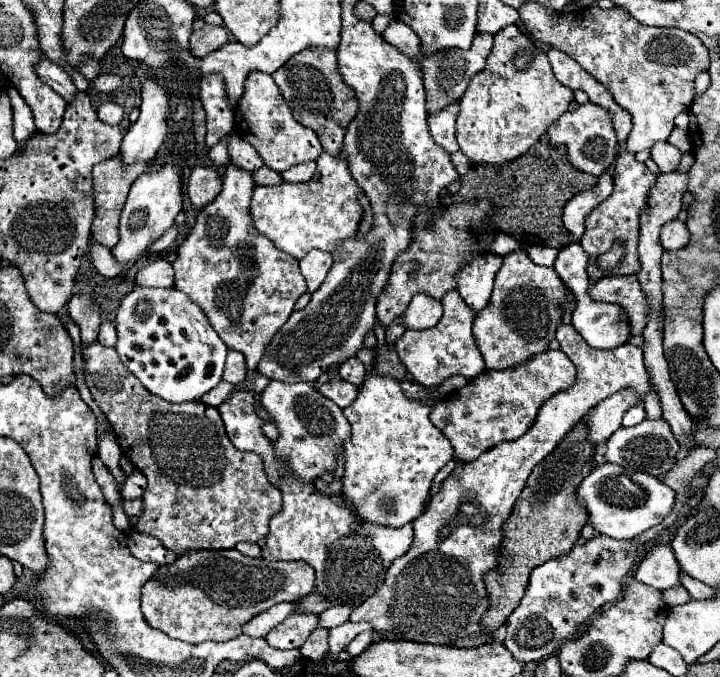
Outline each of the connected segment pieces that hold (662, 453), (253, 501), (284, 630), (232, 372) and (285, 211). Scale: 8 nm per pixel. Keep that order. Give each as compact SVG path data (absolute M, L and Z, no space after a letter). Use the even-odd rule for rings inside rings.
M643 420L637 426L631 428L619 428L607 442L605 448L605 458L611 464L619 464L627 470L637 470L637 472L647 472L651 476L663 476L671 470L671 466L677 460L679 444L675 444L675 438L671 436L671 428L667 420Z
M99 342L83 344L81 354L85 384L89 386L93 400L107 416L123 456L147 478L147 492L143 494L145 508L139 516L137 532L159 538L163 546L177 556L191 550L235 548L239 542L257 542L269 534L269 520L281 510L281 490L269 484L263 462L257 454L237 450L231 444L217 408L197 400L171 404L147 392L133 374L125 376L127 368L119 360L119 354Z
M293 614L281 624L277 624L267 636L267 644L277 650L291 650L301 648L309 634L319 626L317 614Z
M229 350L227 354L227 362L225 362L225 372L223 372L223 380L231 382L231 384L239 384L243 382L247 376L247 368L245 368L245 356Z
M323 152L323 156L319 156L319 172L319 180L309 180L303 184L285 182L279 186L253 188L249 214L255 228L295 260L301 260L313 248L333 252L343 240L349 240L357 234L359 222L363 218L359 196L365 192L353 180L347 160L339 160Z

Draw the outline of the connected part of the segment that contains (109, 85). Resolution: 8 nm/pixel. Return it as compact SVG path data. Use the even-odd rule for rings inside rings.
M101 74L93 80L93 88L101 94L113 94L121 86L121 78L115 74Z

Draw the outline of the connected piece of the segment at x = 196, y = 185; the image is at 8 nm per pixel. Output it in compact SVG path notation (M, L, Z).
M197 164L187 180L187 196L195 208L205 208L221 192L221 174L213 166Z

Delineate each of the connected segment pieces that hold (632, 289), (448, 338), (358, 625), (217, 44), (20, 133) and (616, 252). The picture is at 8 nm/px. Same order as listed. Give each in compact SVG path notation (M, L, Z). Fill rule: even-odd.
M609 276L589 288L589 294L597 302L613 302L627 310L631 320L631 332L641 334L649 320L649 300L641 290L635 276Z
M457 290L447 294L447 308L441 320L427 330L405 330L401 338L395 340L395 350L401 364L407 368L411 378L423 386L439 386L451 376L465 376L475 378L485 370L483 356L475 344L471 326L473 326L473 312L467 308L465 300L459 296Z
M345 622L333 630L329 630L329 652L339 654L345 650L345 646L361 632L373 630L371 622Z
M203 24L203 28L199 28L199 30L195 30L191 34L191 52L195 56L205 56L205 54L209 54L213 50L219 50L229 40L231 40L231 36L223 26Z
M9 88L9 98L11 98L11 106L13 106L15 140L17 140L19 148L23 148L25 142L29 140L29 136L35 134L34 119L31 116L31 110L25 104L25 100L19 96L19 92L15 92L13 88Z
M615 244L607 254L599 256L597 264L599 264L599 268L603 268L603 270L607 270L607 268L615 268L615 266L619 264L621 256L623 256L623 246L621 246L621 244Z

